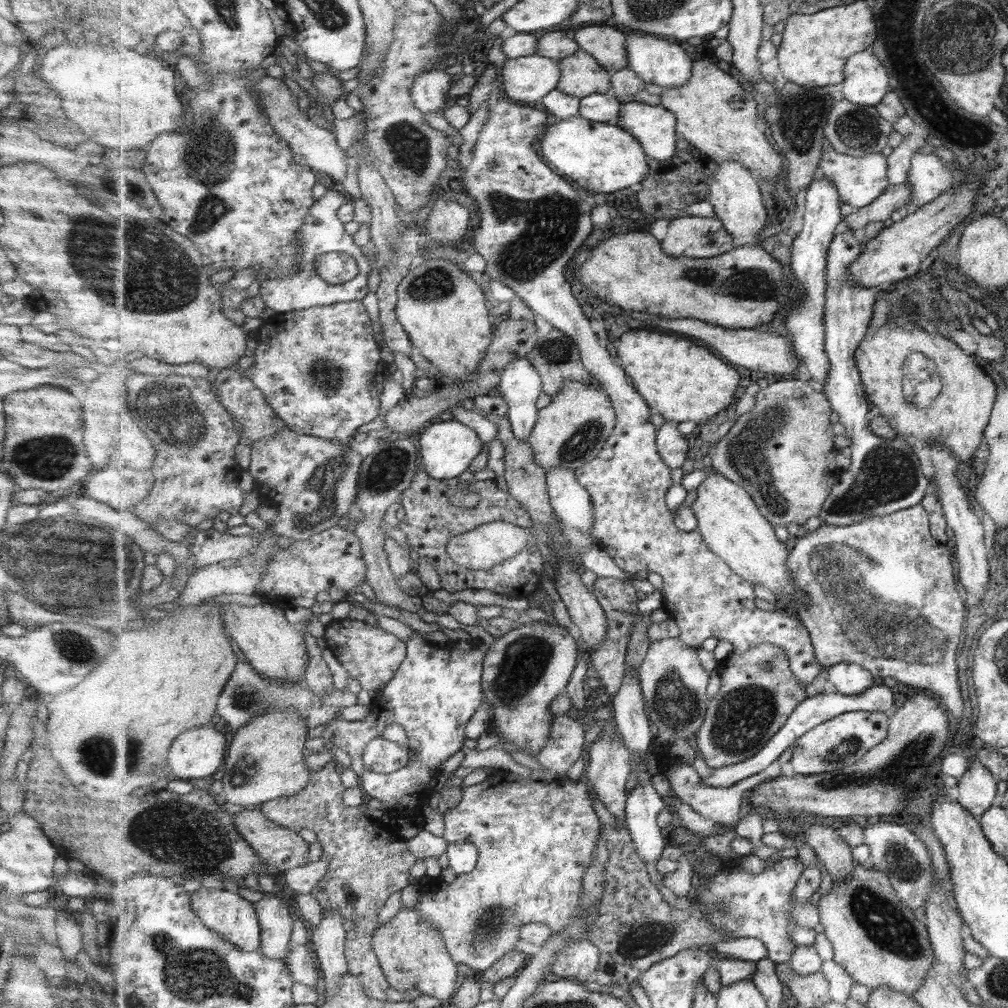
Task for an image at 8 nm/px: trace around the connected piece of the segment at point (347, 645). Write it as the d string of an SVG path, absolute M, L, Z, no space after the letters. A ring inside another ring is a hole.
M339 619L325 628L323 636L329 648L348 671L350 677L359 681L362 689L379 692L397 675L399 667L407 658L408 643L399 640L377 624L363 620Z

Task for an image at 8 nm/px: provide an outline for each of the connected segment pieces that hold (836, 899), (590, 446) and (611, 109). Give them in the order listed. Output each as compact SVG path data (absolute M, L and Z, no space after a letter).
M856 864L844 882L832 882L830 891L818 901L820 924L834 949L837 961L853 979L869 988L889 986L900 993L915 996L929 969L937 962L926 924L919 922L913 910L901 901L888 873Z
M567 380L561 393L553 397L552 404L540 410L539 421L528 442L534 450L537 465L546 472L555 468L578 472L600 456L607 440L616 431L616 421L611 397L602 385Z
M612 93L590 94L581 99L580 116L593 122L619 125L622 106Z

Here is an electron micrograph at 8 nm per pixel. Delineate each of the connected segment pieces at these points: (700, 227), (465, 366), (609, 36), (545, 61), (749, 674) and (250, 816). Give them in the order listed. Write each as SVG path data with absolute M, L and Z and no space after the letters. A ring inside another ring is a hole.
M687 214L673 220L661 244L664 251L669 253L669 256L682 257L687 255L691 258L702 259L724 255L736 247L733 235L729 233L721 220L718 220L716 217L701 218Z
M433 254L413 267L398 288L399 322L438 375L451 378L455 384L469 379L477 371L493 342L496 320L485 306L487 296L481 287L469 272L440 254Z
M612 23L579 27L572 31L571 34L580 44L580 49L589 52L589 54L595 57L609 72L613 73L629 67L627 52L628 36L623 34L621 30L612 27Z
M532 55L521 58L508 59L501 71L502 84L506 96L525 105L540 105L549 93L558 88L561 80L561 66L557 61L545 56Z
M760 644L751 647L745 653L733 652L719 665L718 670L722 678L722 686L709 703L703 726L696 733L695 738L692 738L707 766L713 769L745 762L755 756L785 726L799 704L809 698L808 684L797 679L790 667L788 656L775 645ZM763 662L769 664L768 670L761 668Z
M245 807L241 812L233 814L233 823L255 852L259 853L274 871L291 870L309 864L309 858L307 858L311 850L309 842L298 831L269 820L269 817L260 809Z

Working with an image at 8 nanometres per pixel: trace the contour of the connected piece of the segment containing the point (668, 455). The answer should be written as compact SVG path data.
M665 422L657 432L657 448L665 464L672 470L683 468L689 458L689 442L673 422Z

